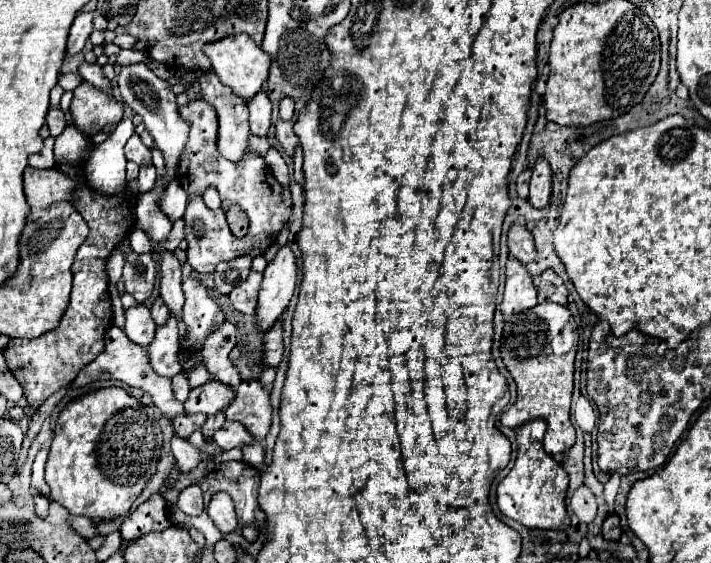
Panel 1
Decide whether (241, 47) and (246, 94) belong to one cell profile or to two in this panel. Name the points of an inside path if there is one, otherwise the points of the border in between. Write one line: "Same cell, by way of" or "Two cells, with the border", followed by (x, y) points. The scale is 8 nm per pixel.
Same cell, by way of (241, 70)

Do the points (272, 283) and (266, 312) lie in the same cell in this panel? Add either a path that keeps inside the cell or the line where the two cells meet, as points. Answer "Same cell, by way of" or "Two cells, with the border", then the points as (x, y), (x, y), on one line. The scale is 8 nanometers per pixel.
Same cell, by way of (267, 298)

